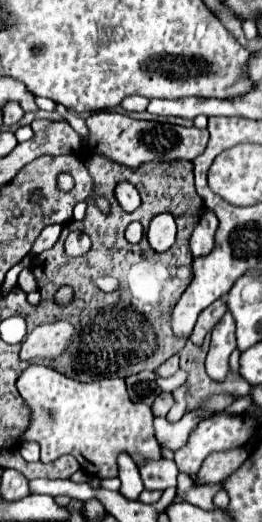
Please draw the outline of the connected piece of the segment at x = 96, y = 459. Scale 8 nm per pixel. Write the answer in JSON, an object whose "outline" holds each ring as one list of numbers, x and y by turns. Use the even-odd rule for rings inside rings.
{"outline":[[31,365,17,379,17,391,31,409,29,427,21,433,17,445,23,441,37,441,41,445,43,463,71,453,89,475,105,479,117,477,117,455,121,451,133,455,137,465,145,459,161,457,159,443,153,435,153,411,149,405,129,399,123,379,115,377,79,383,51,367]]}

